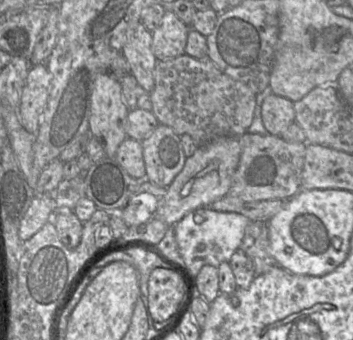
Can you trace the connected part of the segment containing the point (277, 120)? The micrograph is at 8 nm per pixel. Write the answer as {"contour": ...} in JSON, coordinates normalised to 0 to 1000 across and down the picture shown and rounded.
{"contour":[[[759,279],[739,312],[742,359],[762,394],[793,400],[836,359],[833,300],[782,279]]]}

